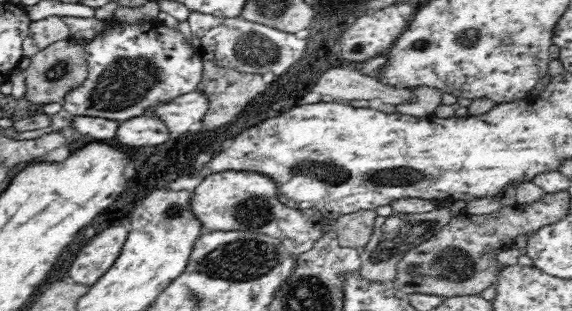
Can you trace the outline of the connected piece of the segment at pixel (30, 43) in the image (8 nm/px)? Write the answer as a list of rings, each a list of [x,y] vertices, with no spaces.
[[[47,16],[31,21],[28,36],[22,44],[24,56],[33,57],[39,50],[64,39],[72,39],[72,32],[63,17]]]

